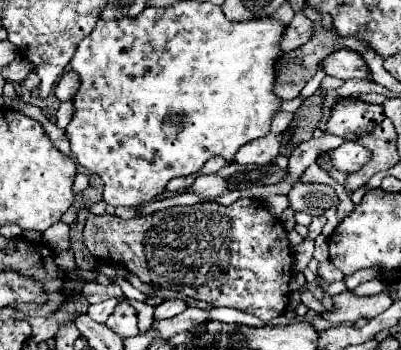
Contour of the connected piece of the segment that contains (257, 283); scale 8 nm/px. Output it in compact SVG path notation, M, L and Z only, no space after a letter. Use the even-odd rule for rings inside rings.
M241 198L231 206L215 202L173 206L131 220L109 214L89 216L83 228L83 244L95 260L117 262L141 282L213 306L237 308L263 322L283 314L289 302L291 244L281 220L271 216L257 198ZM189 276L195 276L195 280L189 282Z

